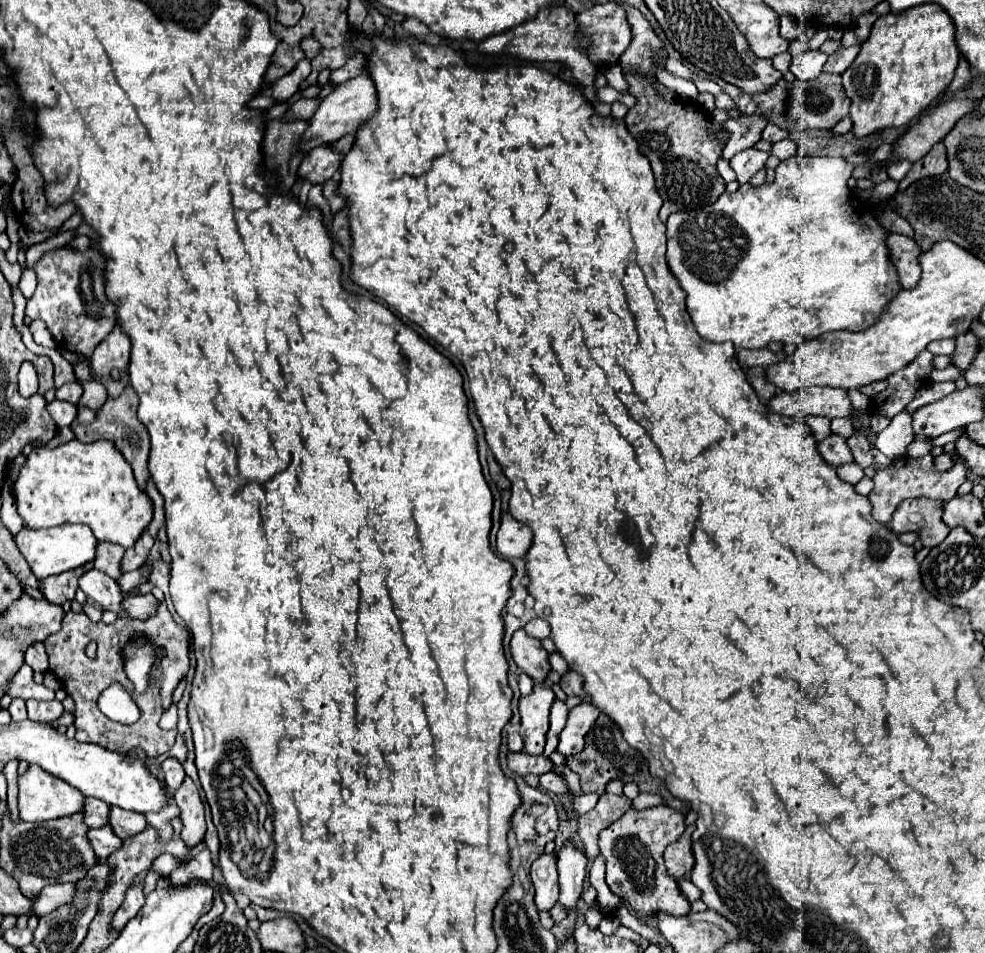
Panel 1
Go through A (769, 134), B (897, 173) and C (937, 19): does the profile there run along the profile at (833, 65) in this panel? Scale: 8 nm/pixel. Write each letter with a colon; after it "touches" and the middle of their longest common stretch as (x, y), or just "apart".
A: apart
B: apart
C: touches (852, 61)

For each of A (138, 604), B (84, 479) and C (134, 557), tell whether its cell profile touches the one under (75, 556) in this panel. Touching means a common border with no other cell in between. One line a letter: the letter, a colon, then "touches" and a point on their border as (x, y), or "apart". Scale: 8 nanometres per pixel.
A: apart
B: touches (65, 524)
C: apart

